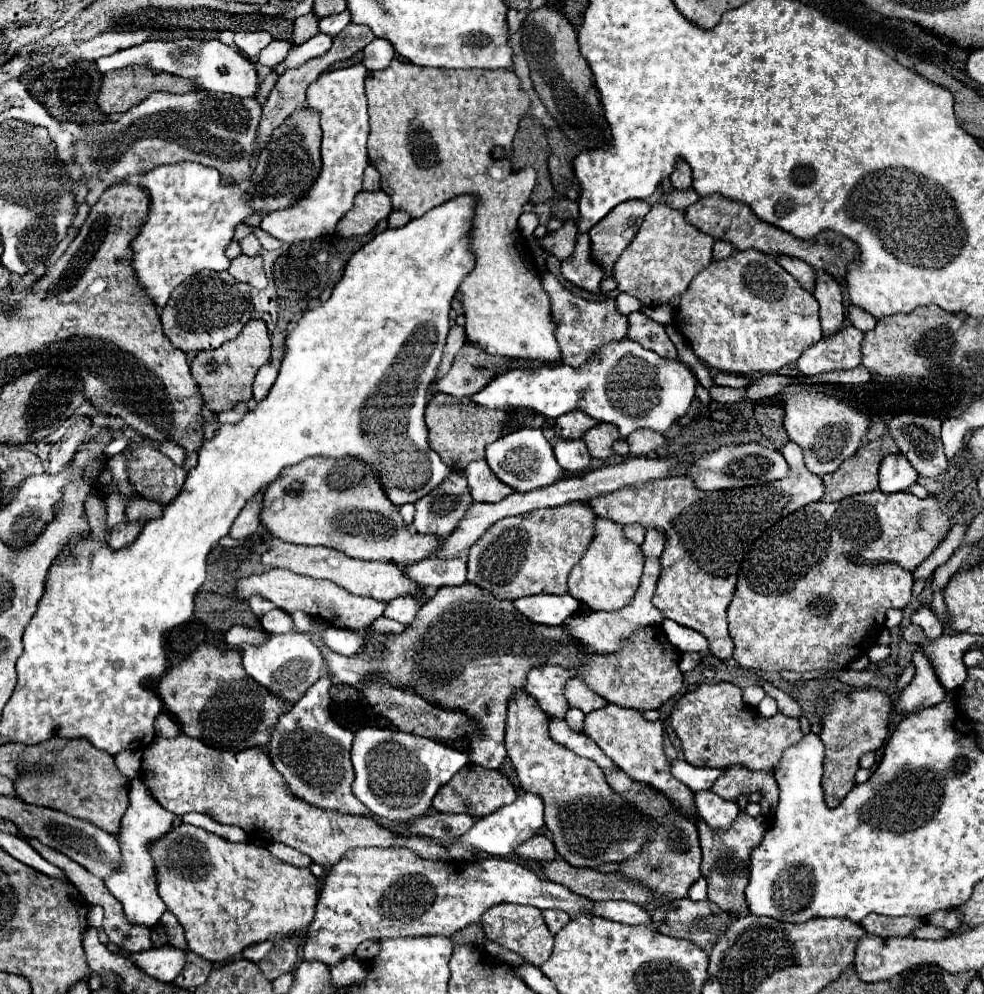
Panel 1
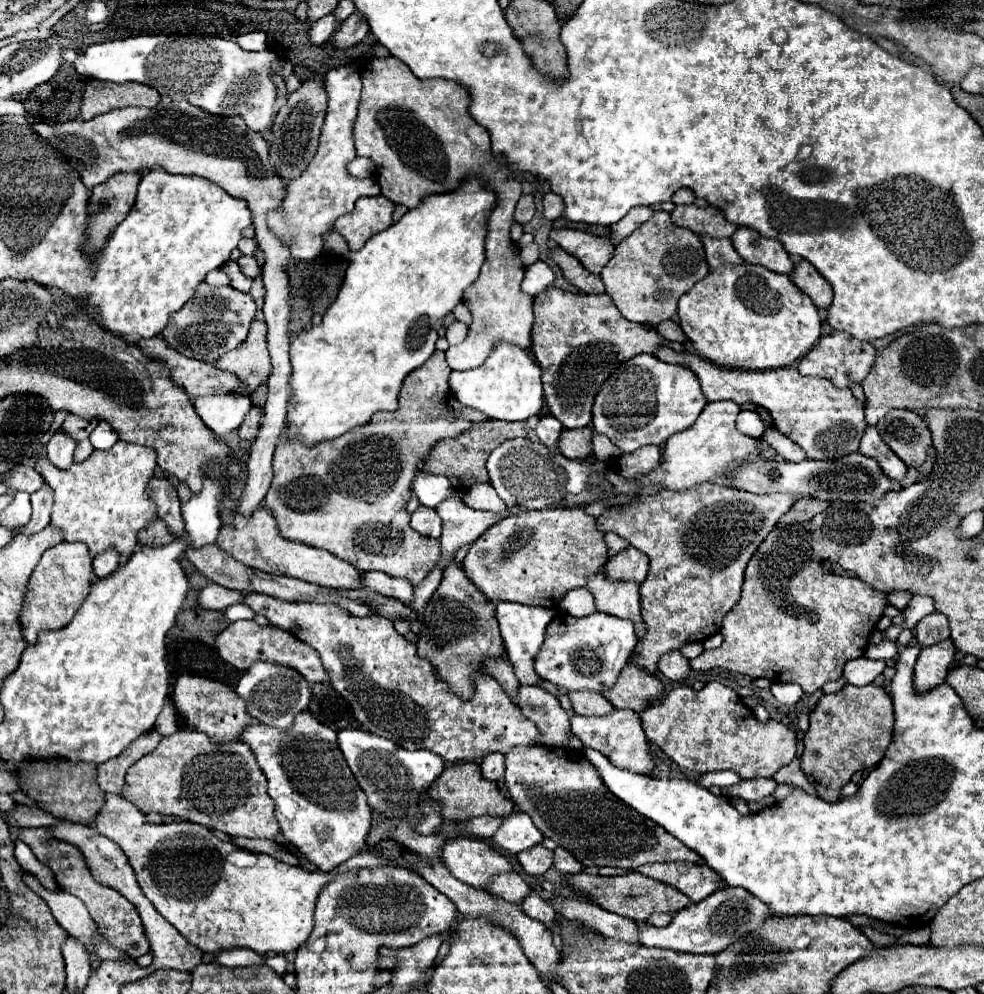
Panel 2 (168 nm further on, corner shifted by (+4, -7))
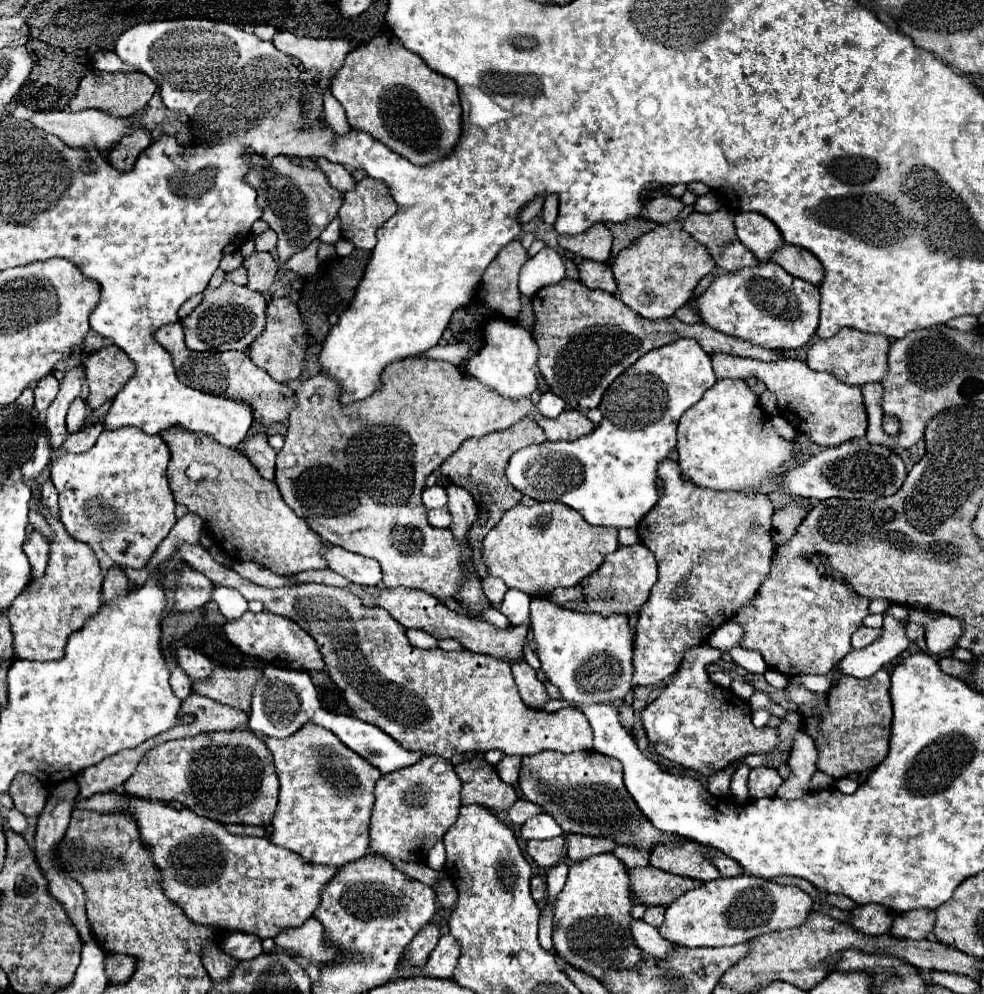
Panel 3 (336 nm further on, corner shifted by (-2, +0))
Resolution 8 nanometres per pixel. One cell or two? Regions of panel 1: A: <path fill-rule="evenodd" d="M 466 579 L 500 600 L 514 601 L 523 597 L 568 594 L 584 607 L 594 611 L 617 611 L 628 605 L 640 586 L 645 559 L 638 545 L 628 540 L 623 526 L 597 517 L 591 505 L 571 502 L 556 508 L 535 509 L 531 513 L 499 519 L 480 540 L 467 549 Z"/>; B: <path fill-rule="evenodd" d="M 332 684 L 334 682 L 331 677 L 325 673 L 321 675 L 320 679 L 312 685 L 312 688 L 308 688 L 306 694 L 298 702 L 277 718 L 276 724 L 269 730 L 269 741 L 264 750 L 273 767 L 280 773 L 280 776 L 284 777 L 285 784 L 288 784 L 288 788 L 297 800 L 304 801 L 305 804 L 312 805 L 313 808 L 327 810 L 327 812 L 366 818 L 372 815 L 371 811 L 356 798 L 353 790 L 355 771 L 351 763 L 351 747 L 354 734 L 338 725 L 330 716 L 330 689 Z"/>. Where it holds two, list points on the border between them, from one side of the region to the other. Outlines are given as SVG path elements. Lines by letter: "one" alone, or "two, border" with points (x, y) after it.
A: two, border (596, 516), (593, 536), (583, 555), (567, 576), (566, 584), (568, 591)
B: one

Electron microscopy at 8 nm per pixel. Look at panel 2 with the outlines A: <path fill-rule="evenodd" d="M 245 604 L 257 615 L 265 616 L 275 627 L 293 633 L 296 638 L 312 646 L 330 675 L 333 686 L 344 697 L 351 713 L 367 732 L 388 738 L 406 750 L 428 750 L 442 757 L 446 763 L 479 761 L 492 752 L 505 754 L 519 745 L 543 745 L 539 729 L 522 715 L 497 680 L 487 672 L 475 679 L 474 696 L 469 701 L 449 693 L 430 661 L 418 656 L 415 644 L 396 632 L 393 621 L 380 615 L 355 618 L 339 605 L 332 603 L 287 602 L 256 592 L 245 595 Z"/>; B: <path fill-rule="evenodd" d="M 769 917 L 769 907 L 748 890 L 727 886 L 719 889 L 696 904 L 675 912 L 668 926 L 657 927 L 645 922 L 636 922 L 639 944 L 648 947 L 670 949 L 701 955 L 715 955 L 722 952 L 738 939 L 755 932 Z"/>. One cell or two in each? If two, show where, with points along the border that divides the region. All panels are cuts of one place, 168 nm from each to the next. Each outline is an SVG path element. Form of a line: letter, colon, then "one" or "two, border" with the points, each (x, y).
A: one
B: one

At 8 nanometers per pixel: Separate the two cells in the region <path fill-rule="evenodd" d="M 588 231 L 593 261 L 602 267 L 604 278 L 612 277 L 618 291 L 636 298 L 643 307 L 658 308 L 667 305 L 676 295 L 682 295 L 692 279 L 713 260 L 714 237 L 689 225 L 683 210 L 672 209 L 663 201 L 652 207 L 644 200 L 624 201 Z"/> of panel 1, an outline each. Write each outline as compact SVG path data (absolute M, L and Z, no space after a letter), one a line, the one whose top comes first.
M644 200L624 201L588 229L592 258L602 267L604 278L612 277L614 263L636 237L650 209Z
M665 202L652 205L638 234L622 251L613 266L612 278L617 289L640 301L643 307L658 308L670 299L680 296L692 279L713 260L712 235L707 235L689 225L683 210L670 208Z

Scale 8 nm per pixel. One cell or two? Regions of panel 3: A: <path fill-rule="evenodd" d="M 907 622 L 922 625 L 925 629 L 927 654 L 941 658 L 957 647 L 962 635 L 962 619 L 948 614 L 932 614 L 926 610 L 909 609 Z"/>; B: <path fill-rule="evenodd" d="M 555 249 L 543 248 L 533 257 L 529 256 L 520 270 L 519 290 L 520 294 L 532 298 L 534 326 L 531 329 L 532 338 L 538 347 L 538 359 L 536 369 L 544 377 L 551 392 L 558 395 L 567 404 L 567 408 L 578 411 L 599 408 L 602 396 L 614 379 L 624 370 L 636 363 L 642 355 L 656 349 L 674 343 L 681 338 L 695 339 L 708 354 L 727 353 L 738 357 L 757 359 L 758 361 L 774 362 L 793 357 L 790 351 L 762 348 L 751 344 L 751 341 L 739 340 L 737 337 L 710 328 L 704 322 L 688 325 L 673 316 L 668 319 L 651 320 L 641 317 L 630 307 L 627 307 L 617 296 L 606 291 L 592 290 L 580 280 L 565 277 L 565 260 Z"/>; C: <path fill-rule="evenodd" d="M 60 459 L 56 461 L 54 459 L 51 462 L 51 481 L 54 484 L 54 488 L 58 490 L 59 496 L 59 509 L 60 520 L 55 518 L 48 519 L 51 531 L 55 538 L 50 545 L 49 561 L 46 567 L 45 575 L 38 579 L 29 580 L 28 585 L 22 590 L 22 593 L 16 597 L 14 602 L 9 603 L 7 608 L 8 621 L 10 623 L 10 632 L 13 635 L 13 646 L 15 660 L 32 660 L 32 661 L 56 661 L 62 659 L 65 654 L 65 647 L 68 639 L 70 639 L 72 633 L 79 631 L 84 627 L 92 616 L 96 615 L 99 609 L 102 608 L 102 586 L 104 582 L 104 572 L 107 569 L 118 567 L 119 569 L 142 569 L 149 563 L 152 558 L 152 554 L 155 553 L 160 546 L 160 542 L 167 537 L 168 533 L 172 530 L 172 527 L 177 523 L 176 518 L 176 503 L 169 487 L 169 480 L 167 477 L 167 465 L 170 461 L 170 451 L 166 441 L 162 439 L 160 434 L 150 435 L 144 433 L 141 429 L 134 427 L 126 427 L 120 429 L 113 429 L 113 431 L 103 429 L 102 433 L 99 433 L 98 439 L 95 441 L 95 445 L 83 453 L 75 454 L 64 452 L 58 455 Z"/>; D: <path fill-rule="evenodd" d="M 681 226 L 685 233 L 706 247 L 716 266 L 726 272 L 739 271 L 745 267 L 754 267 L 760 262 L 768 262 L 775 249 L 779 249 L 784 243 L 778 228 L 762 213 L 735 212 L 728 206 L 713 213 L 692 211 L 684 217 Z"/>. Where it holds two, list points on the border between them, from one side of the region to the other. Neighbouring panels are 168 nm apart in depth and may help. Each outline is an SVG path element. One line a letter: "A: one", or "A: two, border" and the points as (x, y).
A: one
B: two, border (565, 277), (552, 284), (543, 286), (532, 298)
C: two, border (60, 519), (65, 530), (74, 539), (80, 540), (90, 547), (103, 572)
D: two, border (735, 212), (733, 222), (737, 238), (761, 261)

